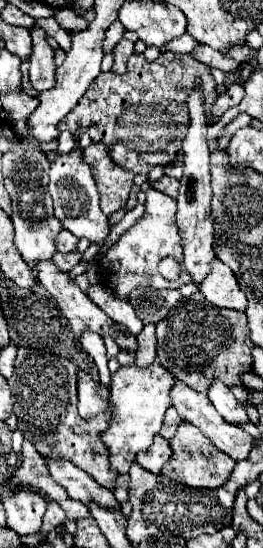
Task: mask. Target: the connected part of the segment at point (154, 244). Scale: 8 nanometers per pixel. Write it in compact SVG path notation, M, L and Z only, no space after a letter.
M151 188L147 192L147 202L145 202L145 214L141 220L137 220L137 224L127 230L119 242L115 242L107 254L101 258L99 266L103 270L103 280L107 286L113 288L113 292L127 300L127 296L131 294L131 290L135 288L179 288L187 282L191 282L191 276L185 272L185 268L181 268L181 274L177 280L165 280L159 270L157 270L157 264L163 260L163 258L175 258L177 262L181 262L181 256L183 256L183 248L181 248L181 236L177 232L177 224L175 224L175 212L177 212L177 206L175 206L175 200L169 198L167 194L161 194L159 190Z

